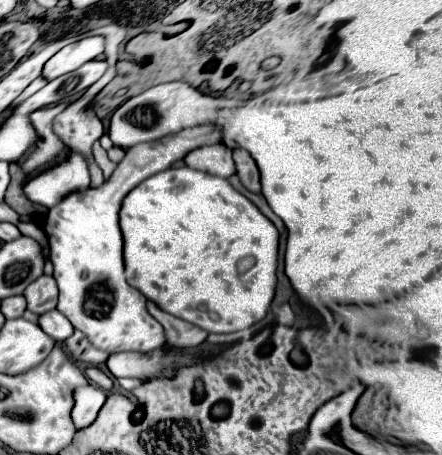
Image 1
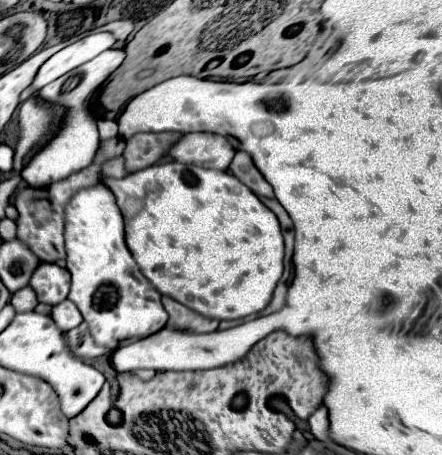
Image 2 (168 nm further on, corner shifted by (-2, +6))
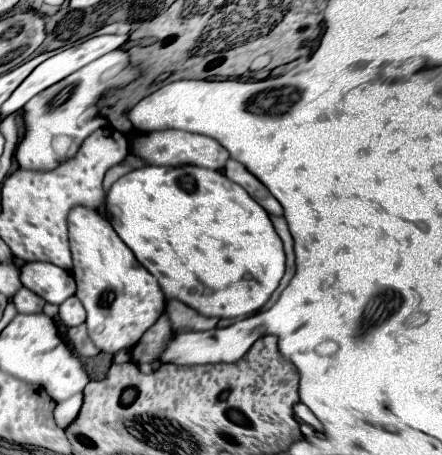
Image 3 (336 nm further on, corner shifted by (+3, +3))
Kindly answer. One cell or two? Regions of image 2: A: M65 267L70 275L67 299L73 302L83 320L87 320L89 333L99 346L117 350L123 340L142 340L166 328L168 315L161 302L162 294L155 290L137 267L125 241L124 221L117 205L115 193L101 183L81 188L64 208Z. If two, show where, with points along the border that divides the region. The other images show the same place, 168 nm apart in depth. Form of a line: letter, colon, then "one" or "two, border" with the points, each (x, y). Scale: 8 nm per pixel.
A: one

